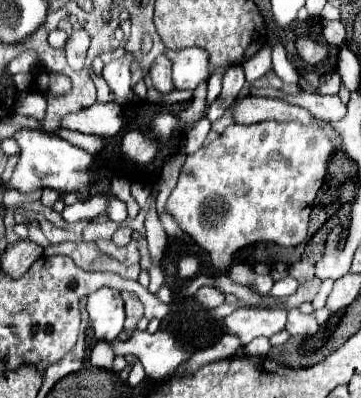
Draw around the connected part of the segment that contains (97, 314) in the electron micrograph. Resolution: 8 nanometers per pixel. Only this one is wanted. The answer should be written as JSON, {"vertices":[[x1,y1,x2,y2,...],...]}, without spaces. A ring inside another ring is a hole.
{"vertices":[[100,287,96,293,90,293,86,311,98,339,112,341,118,337,124,327,124,305,116,289]]}

